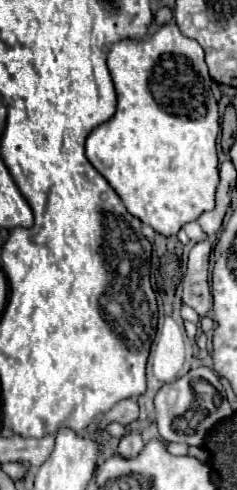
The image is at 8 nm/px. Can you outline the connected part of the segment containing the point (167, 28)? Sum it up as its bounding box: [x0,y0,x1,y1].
[86,22,220,236]

